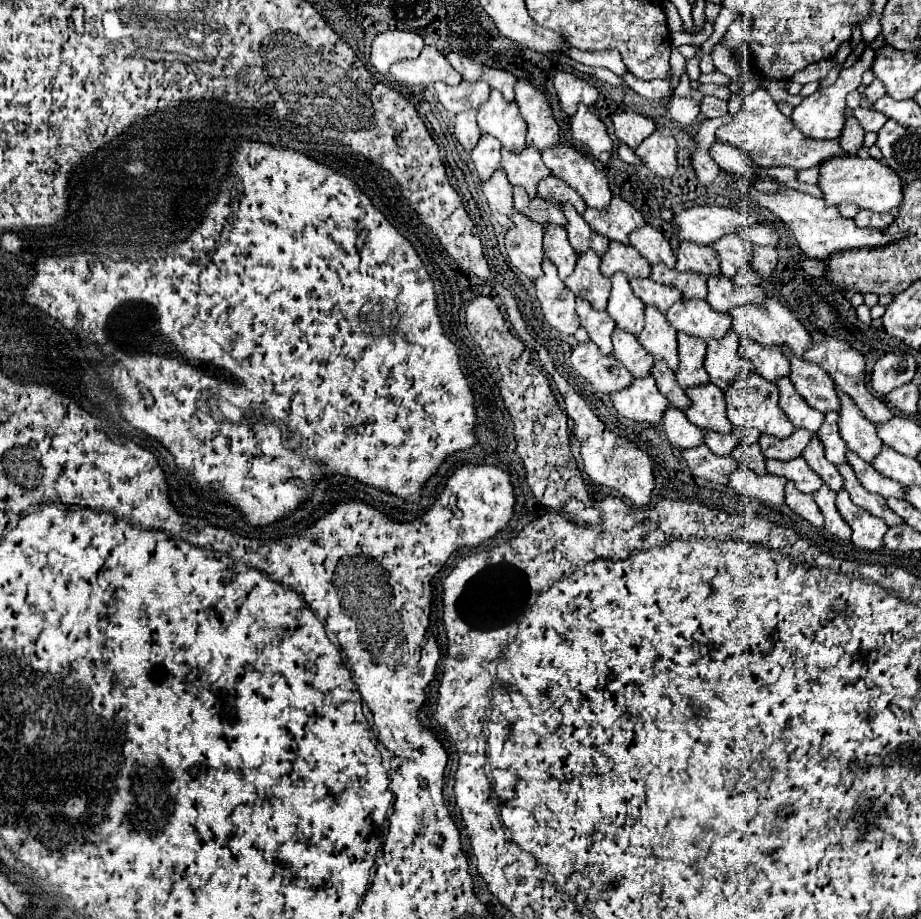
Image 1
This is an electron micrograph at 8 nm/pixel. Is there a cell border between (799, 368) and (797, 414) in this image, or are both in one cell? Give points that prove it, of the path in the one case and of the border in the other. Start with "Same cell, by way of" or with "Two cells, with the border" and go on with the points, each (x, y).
Two cells, with the border (789, 377), (796, 392), (804, 398), (805, 403), (808, 403), (808, 406), (815, 408), (817, 411), (823, 412), (825, 415)

